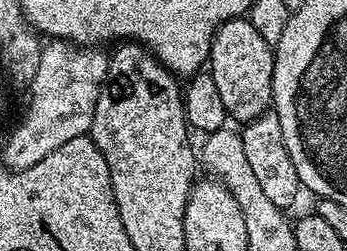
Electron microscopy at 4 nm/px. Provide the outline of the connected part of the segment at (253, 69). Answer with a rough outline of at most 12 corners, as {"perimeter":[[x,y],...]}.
{"perimeter":[[251,19],[212,39],[210,71],[233,121],[272,108],[273,45]]}

